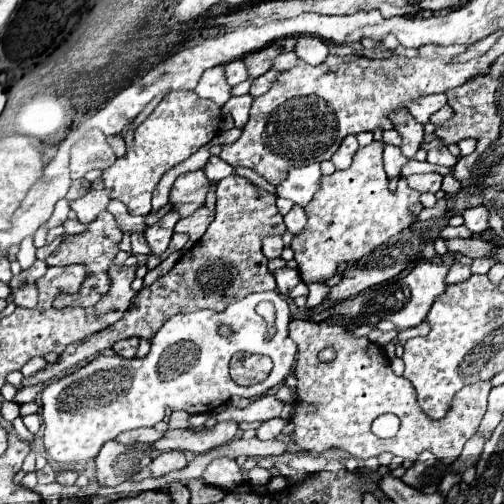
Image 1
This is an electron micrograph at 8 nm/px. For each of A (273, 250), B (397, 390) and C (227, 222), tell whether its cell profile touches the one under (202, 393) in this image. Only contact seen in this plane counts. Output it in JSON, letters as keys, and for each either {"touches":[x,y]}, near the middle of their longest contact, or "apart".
{"A":"apart","B":{"touches":[295,343]},"C":{"touches":[210,308]}}

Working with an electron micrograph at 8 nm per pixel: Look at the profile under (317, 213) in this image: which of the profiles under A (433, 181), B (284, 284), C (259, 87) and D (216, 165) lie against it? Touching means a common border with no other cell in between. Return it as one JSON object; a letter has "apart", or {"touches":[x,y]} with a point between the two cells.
{"A":{"touches":[410,186]},"B":{"touches":[299,274]},"C":"apart","D":"apart"}

